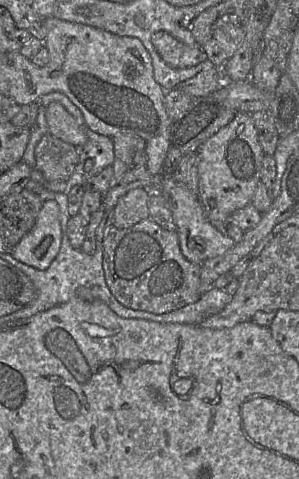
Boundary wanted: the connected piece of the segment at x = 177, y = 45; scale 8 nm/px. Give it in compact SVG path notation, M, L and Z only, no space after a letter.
M164 31L154 33L151 42L163 61L171 68L188 68L207 60L200 46L187 46Z

